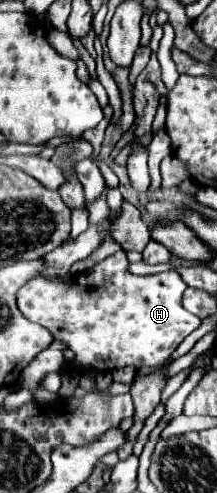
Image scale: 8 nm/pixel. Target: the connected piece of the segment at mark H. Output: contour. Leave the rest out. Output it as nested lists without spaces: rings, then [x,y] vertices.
[[[117,251],[115,255],[91,267],[89,271],[77,275],[71,285],[35,277],[17,291],[17,307],[29,321],[43,325],[45,329],[51,331],[55,339],[67,343],[67,347],[75,353],[71,365],[77,371],[101,373],[101,371],[115,371],[125,365],[133,365],[137,369],[157,367],[179,347],[179,343],[189,333],[193,333],[201,325],[201,319],[183,307],[181,297],[187,285],[175,271],[137,277],[127,271],[127,265],[129,261],[125,257],[125,251]]]

